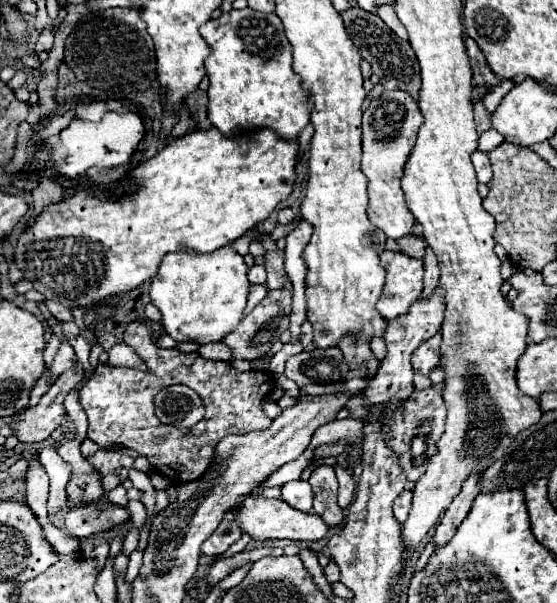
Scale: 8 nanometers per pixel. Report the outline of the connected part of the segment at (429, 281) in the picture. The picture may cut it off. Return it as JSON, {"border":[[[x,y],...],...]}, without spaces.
{"border":[[[425,243],[425,257],[423,257],[423,263],[425,263],[425,279],[423,279],[423,295],[429,295],[429,291],[439,285],[439,267],[437,267],[437,259],[435,259],[435,253],[431,247],[427,247]]]}

